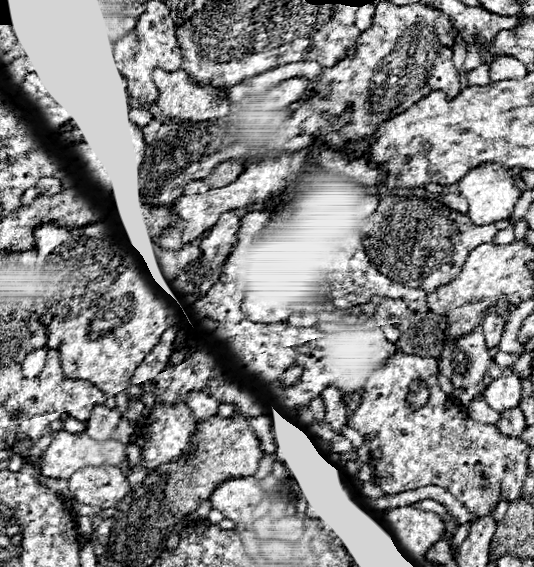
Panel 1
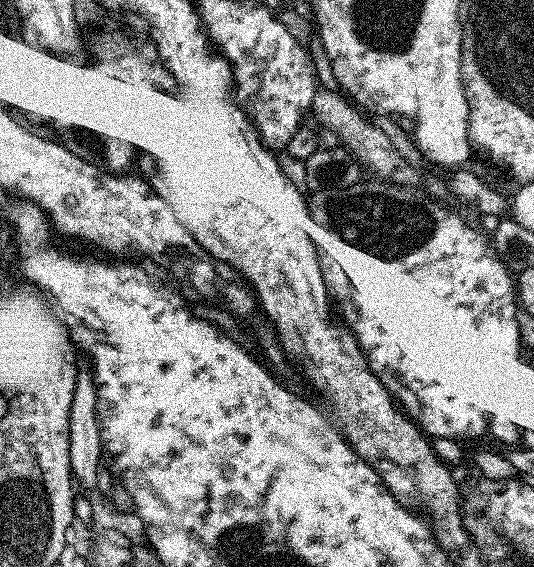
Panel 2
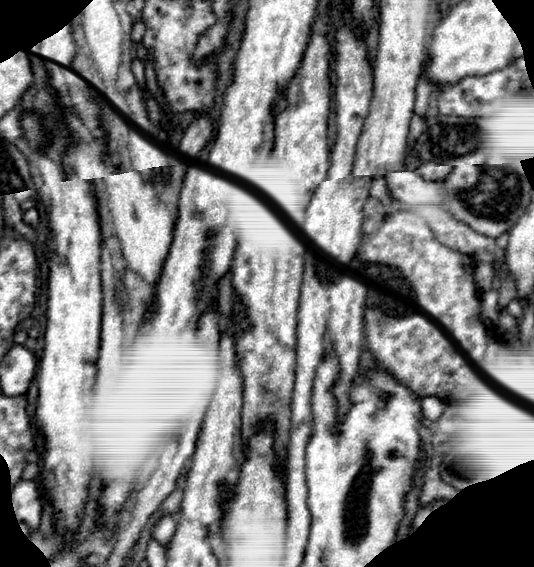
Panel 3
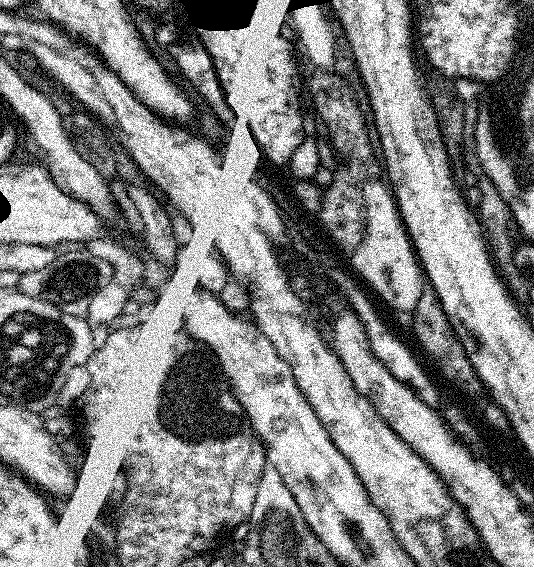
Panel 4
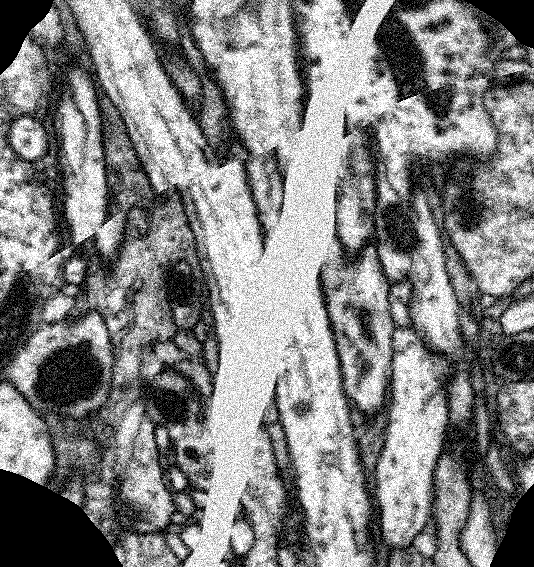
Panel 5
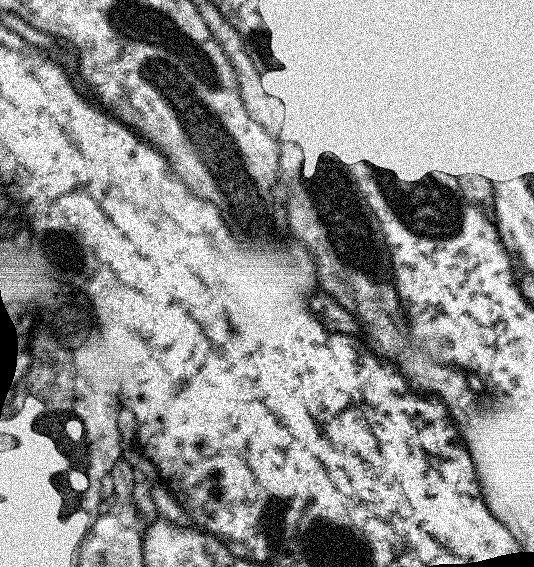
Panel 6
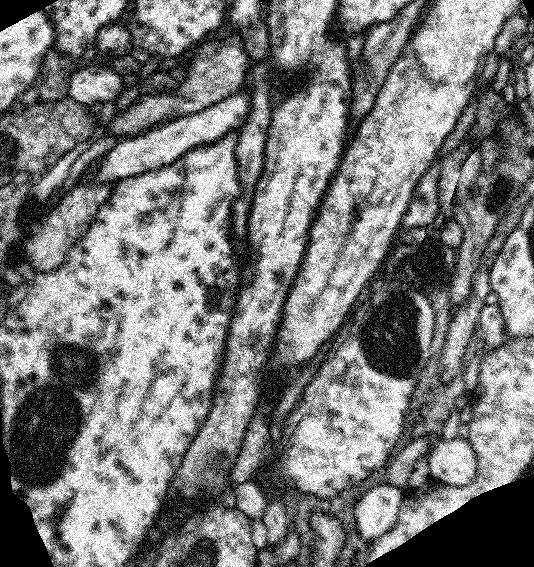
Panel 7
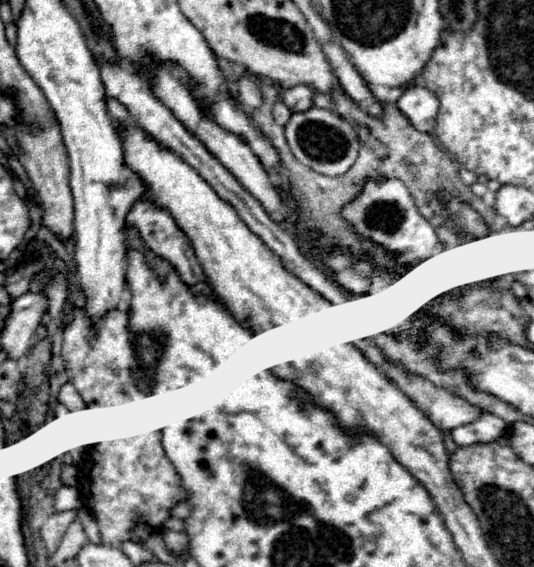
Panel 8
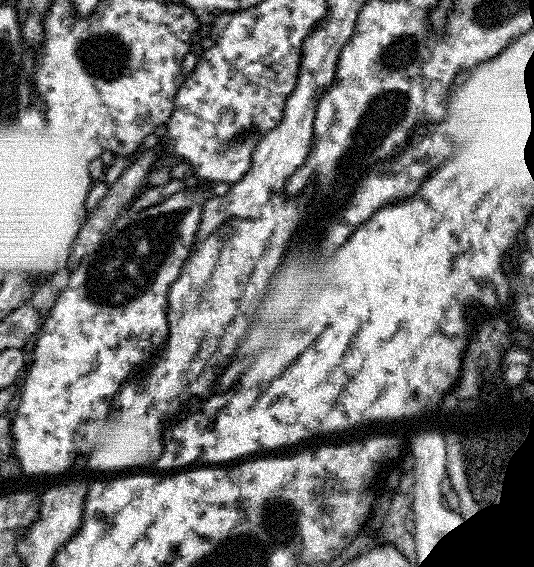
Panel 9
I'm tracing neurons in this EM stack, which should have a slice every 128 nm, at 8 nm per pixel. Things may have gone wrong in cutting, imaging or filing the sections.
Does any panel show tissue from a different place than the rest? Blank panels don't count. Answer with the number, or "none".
1

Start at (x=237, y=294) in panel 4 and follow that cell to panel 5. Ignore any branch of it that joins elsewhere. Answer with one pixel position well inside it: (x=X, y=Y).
(x=399, y=294)

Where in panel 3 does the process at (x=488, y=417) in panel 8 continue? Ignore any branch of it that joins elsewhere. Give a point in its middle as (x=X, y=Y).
(x=164, y=530)

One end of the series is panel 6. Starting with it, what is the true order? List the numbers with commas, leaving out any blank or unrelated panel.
6, 9, 2, 7, 8, 5, 3, 4

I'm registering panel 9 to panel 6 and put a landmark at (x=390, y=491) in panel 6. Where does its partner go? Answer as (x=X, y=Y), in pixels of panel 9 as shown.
(x=168, y=518)

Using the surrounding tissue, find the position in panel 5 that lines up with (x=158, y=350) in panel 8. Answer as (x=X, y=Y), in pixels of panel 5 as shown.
(x=468, y=206)

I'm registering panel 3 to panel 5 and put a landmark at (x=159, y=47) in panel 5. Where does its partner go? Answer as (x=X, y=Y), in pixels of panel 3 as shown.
(x=174, y=443)

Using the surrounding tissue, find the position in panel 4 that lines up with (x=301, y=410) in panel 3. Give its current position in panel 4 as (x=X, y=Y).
(x=340, y=474)

